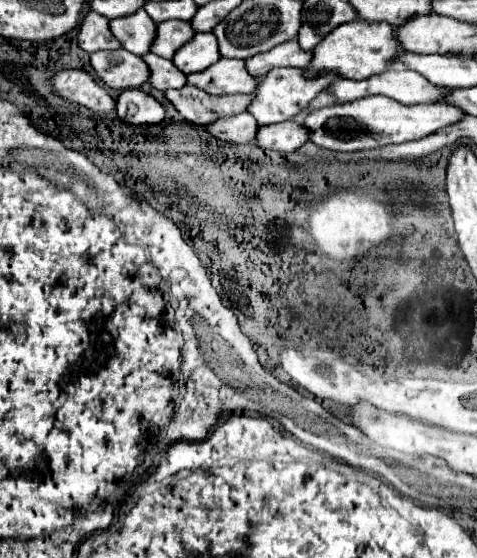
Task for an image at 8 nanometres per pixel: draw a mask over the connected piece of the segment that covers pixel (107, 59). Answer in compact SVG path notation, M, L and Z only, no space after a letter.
M125 49L91 53L89 63L103 79L103 83L111 89L135 89L149 79L149 69L145 67L143 59L129 55Z

